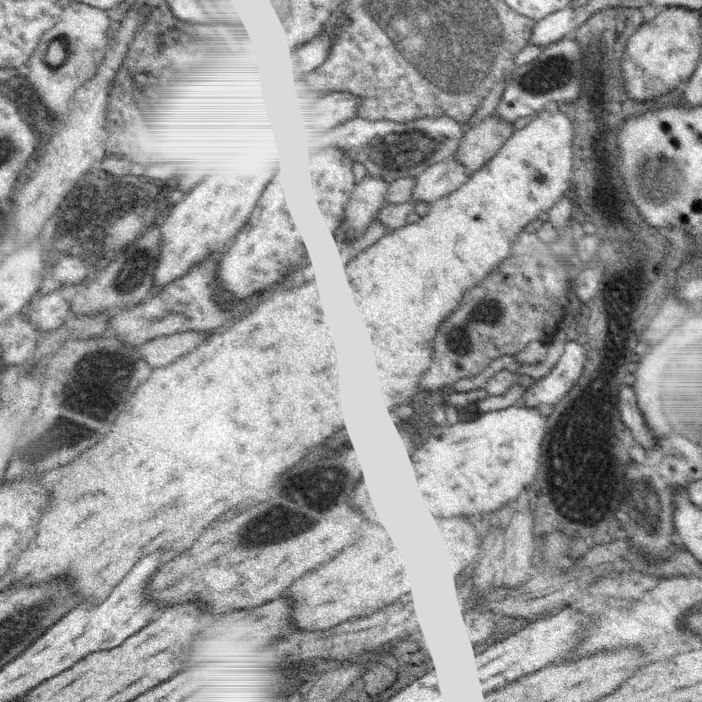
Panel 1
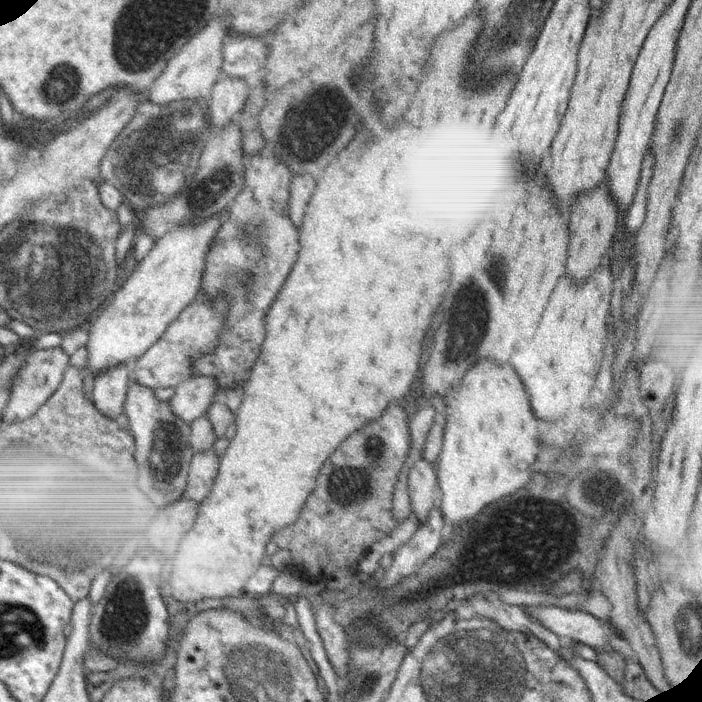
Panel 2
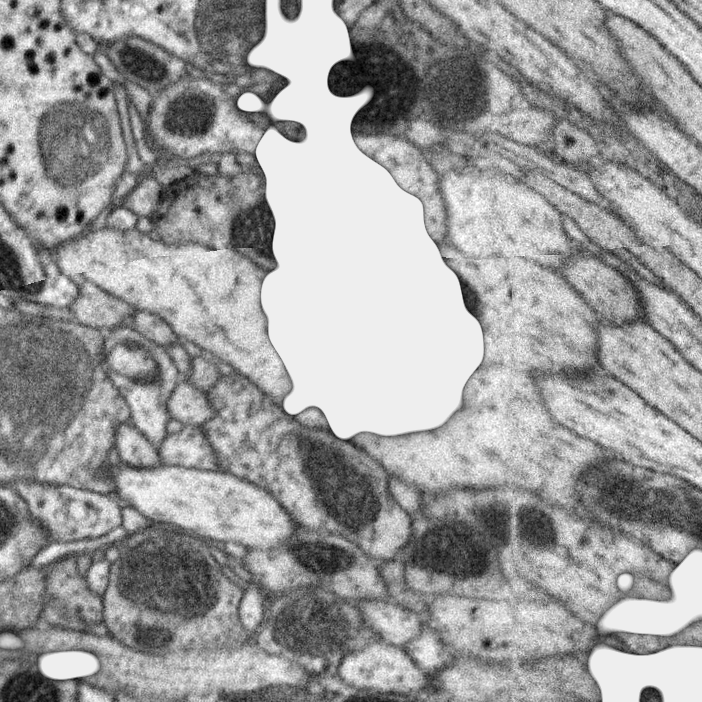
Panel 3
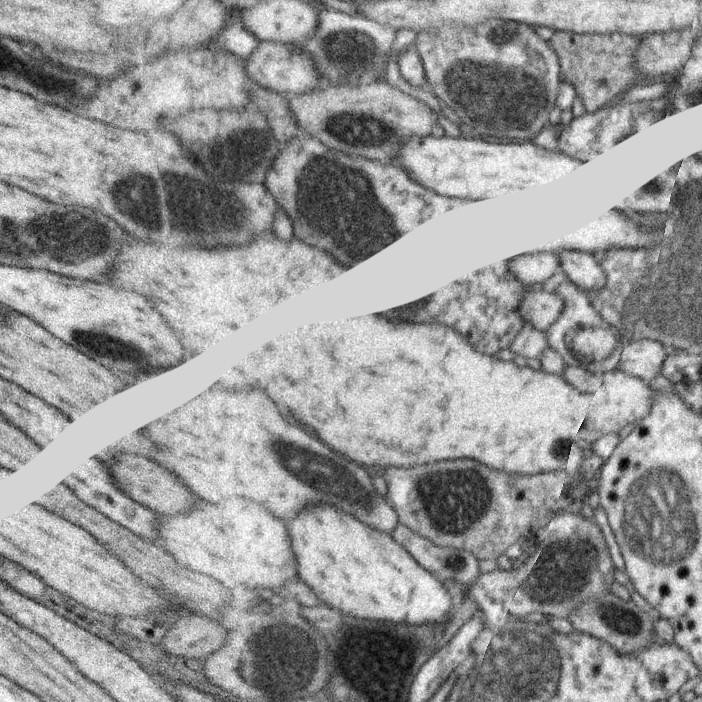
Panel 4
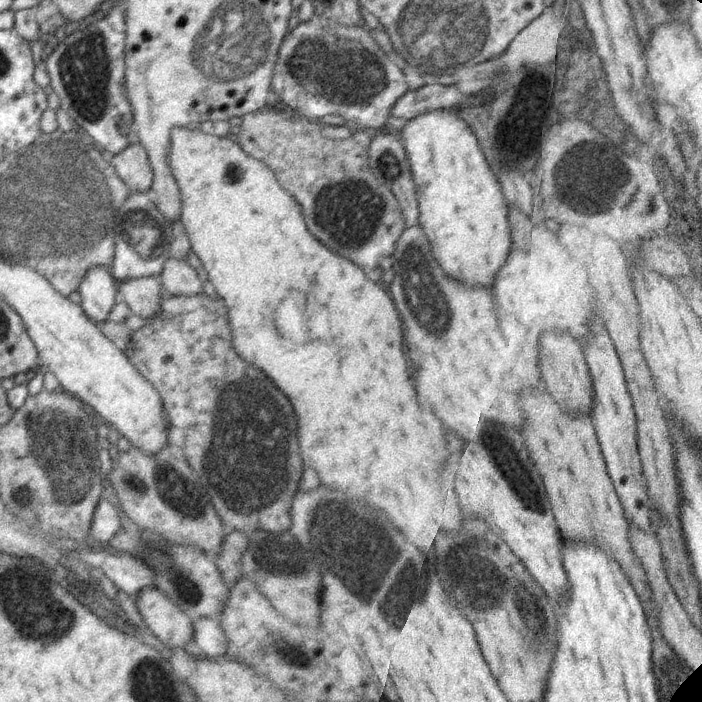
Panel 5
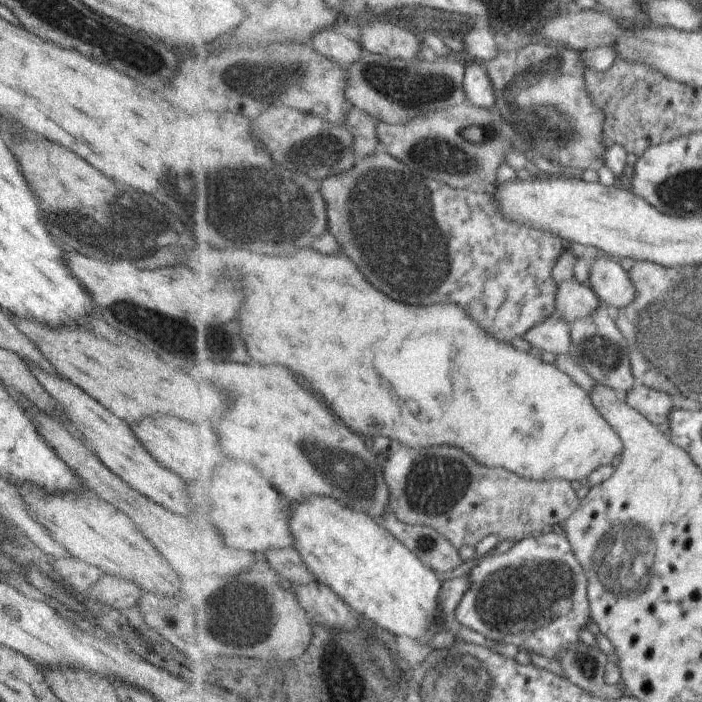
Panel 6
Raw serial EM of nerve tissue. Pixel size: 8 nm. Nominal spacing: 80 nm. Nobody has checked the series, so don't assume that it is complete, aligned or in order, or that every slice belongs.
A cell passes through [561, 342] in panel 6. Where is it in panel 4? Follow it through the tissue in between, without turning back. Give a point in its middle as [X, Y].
[531, 343]

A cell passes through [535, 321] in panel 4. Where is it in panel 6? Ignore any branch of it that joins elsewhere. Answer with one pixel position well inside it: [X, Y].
[576, 300]

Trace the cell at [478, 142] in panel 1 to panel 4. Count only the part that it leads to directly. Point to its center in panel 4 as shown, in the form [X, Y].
[642, 357]

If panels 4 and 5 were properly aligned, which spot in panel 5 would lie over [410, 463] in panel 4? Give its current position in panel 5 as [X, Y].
[358, 276]

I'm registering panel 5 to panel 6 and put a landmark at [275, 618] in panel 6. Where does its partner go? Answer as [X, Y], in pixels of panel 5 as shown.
[562, 154]

